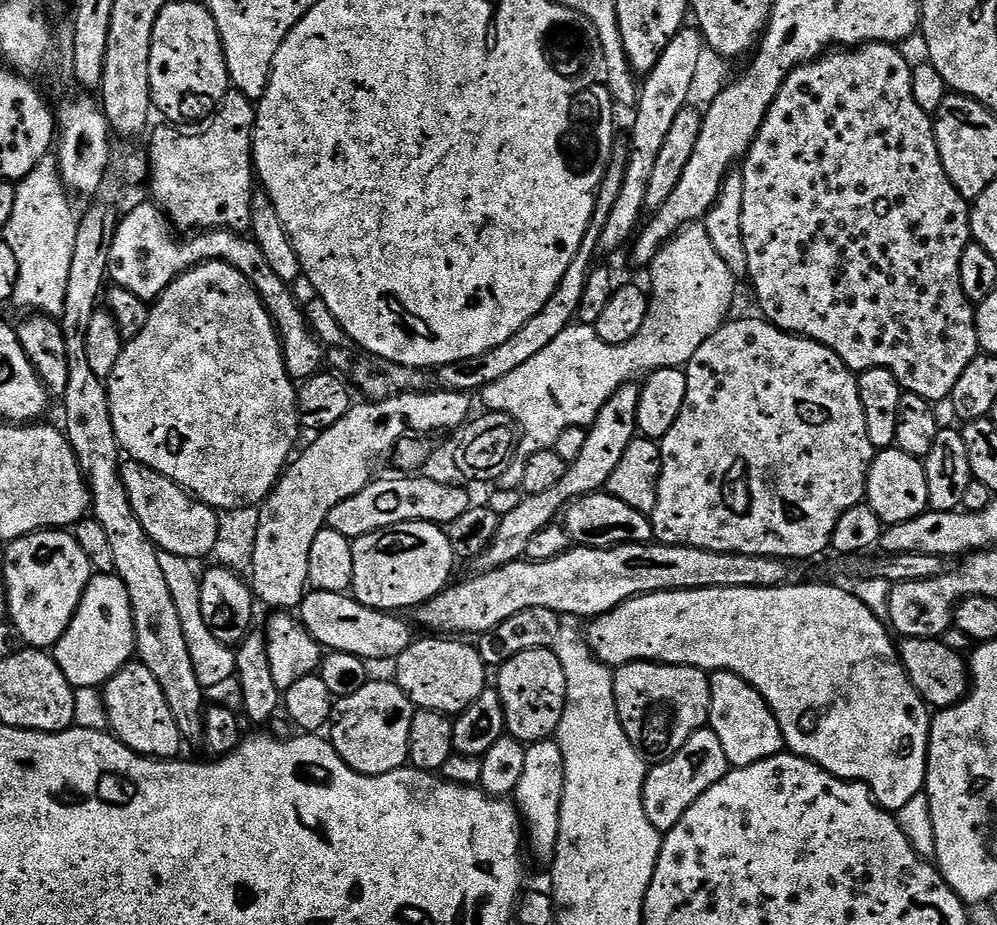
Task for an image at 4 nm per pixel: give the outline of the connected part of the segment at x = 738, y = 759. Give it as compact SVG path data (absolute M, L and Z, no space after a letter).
M733 672L711 673L708 681L710 710L707 727L718 734L718 742L722 742L722 750L726 750L726 758L732 768L745 768L785 751L784 735L778 726L776 715L750 682L738 678L738 674Z

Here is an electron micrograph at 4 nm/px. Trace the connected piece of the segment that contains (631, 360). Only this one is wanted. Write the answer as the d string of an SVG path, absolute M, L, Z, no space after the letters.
M688 225L681 229L660 249L649 271L652 288L646 321L629 344L607 344L598 338L593 325L573 322L566 330L562 330L562 334L558 334L558 338L554 338L554 342L550 342L550 346L546 346L546 350L534 354L530 362L525 362L523 366L518 366L518 370L506 374L506 378L498 378L498 382L490 382L490 386L483 388L483 407L489 412L510 414L510 418L519 424L522 439L518 452L521 457L533 456L543 448L555 449L558 434L562 434L562 430L588 428L598 418L608 399L622 385L633 383L638 378L636 376L662 368L687 367L699 346L727 323L730 316L728 307L734 302L738 282L726 262L719 257L703 225Z

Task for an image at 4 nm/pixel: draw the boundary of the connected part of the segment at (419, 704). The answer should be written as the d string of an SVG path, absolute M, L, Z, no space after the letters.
M460 638L413 639L411 646L396 657L395 683L412 699L417 709L425 708L445 714L466 711L489 687L490 672L480 656L479 647L463 644Z

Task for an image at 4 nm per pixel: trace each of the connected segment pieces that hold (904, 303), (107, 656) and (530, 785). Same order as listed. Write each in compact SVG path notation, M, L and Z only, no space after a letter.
M869 42L855 50L833 51L789 72L770 110L764 115L755 142L742 161L746 186L742 201L742 238L746 242L747 279L752 280L752 288L760 299L763 319L793 336L804 336L834 350L854 374L871 368L885 368L898 378L905 392L939 402L951 397L958 378L962 378L962 370L966 370L980 352L974 305L962 290L960 277L962 254L972 240L972 214L969 201L958 194L942 166L933 117L914 102L913 65L908 64L900 50L891 44Z
M96 574L86 586L82 594L82 602L62 638L54 649L56 664L66 674L73 689L77 688L100 688L107 684L108 679L117 676L121 670L136 656L136 631L134 630L134 618L130 606L130 594L126 586L115 574Z
M555 739L540 740L526 747L526 767L522 769L522 782L518 782L514 803L526 829L526 848L536 860L551 862L556 857L556 843L560 829L560 807L564 793L564 759Z

